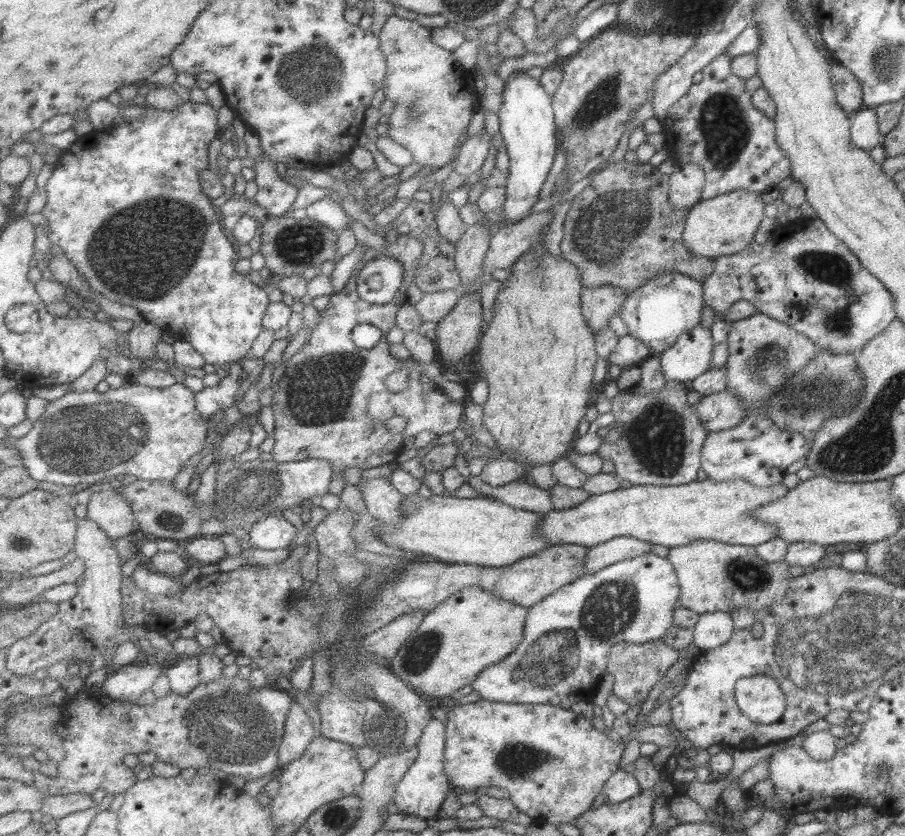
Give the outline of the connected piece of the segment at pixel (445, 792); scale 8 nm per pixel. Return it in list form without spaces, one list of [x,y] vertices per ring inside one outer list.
[[[433,719],[427,725],[424,735],[418,744],[418,759],[413,764],[410,772],[407,772],[407,775],[403,777],[394,798],[395,801],[393,803],[397,806],[399,812],[414,814],[427,819],[432,816],[438,816],[443,803],[453,789],[446,774],[447,733],[446,724],[441,722],[441,720]]]

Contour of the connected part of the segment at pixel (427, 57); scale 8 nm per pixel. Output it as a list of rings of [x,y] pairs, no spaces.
[[[391,15],[379,34],[379,40],[389,64],[383,90],[385,96],[395,102],[388,121],[390,138],[405,146],[413,154],[415,163],[423,166],[423,171],[427,173],[451,163],[455,148],[460,149],[469,140],[467,126],[480,107],[481,95],[475,90],[475,70],[461,68],[455,60],[455,54],[433,42],[433,30],[415,20]]]

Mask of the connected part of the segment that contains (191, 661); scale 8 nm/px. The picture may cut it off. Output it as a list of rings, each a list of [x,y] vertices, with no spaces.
[[[179,657],[177,665],[165,671],[168,674],[172,692],[187,696],[202,683],[202,669],[199,657]]]

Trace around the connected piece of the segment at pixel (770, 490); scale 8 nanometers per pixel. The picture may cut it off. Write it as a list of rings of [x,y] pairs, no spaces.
[[[708,479],[678,486],[632,485],[589,496],[586,502],[571,510],[554,510],[543,516],[540,536],[553,545],[583,545],[591,548],[614,536],[630,536],[667,549],[690,544],[695,540],[718,541],[757,547],[775,538],[773,525],[765,525],[753,517],[755,508],[781,499],[786,490],[781,481],[771,487],[757,488],[747,481],[713,482]]]

